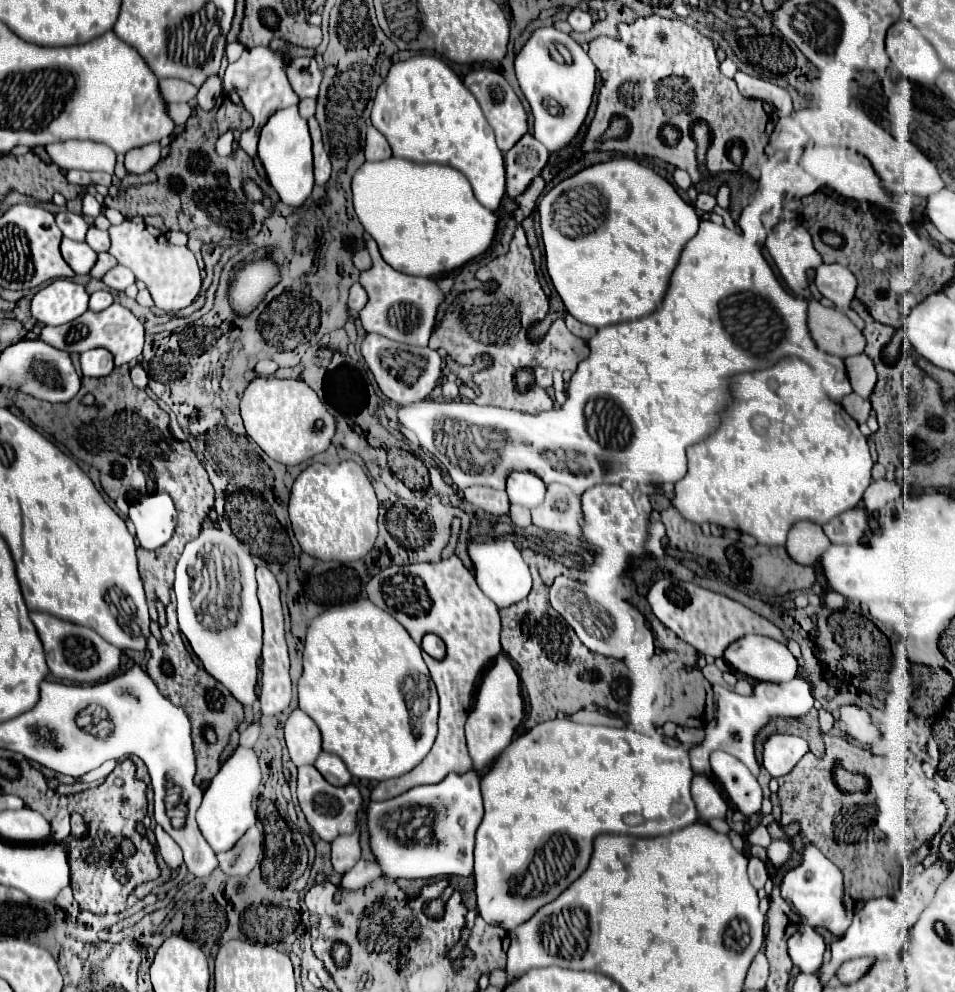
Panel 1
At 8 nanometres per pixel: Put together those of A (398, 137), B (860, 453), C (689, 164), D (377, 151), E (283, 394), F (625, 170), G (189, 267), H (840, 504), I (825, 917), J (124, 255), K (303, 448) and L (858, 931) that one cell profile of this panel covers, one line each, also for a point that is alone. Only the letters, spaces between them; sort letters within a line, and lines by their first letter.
A
B H
C
D
E K
F
G J
I
L

